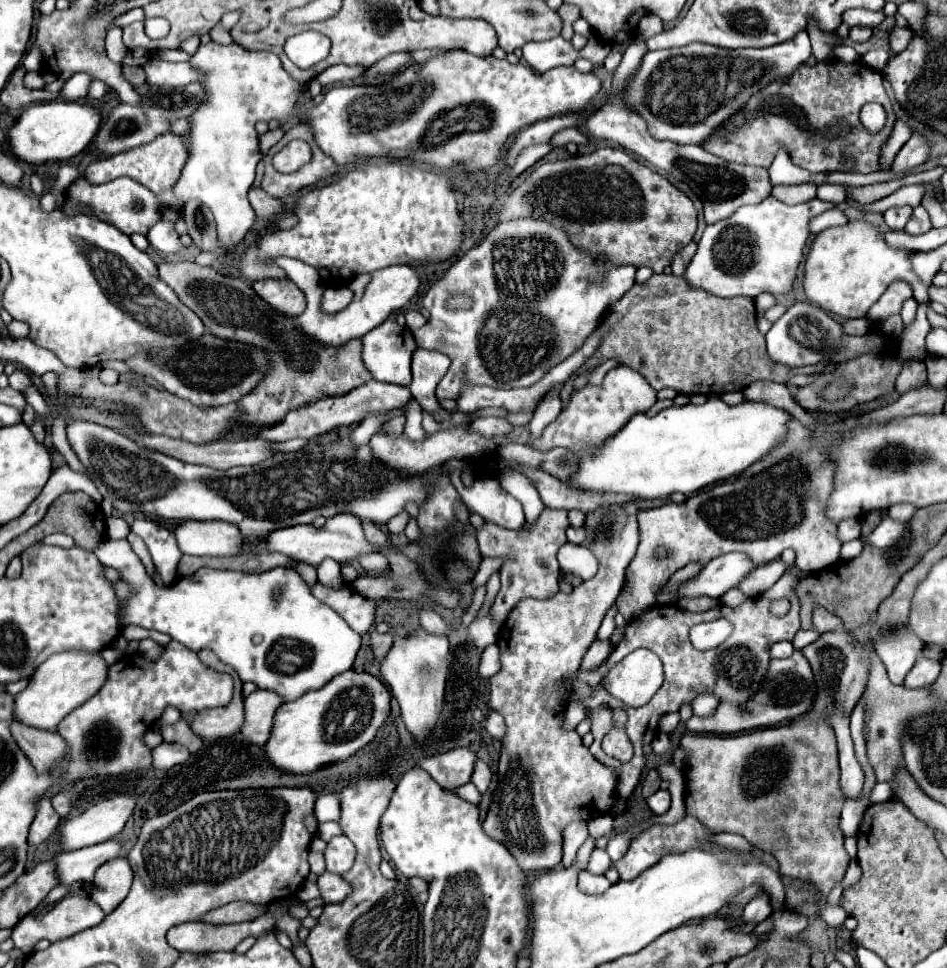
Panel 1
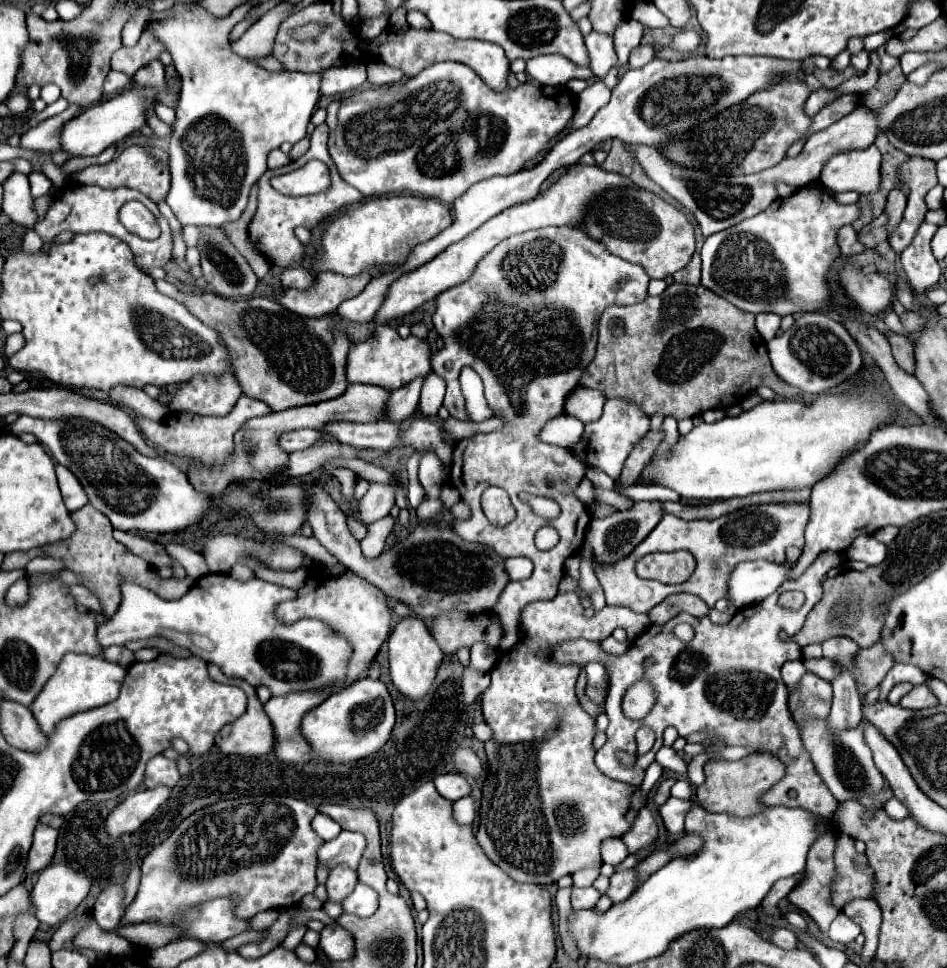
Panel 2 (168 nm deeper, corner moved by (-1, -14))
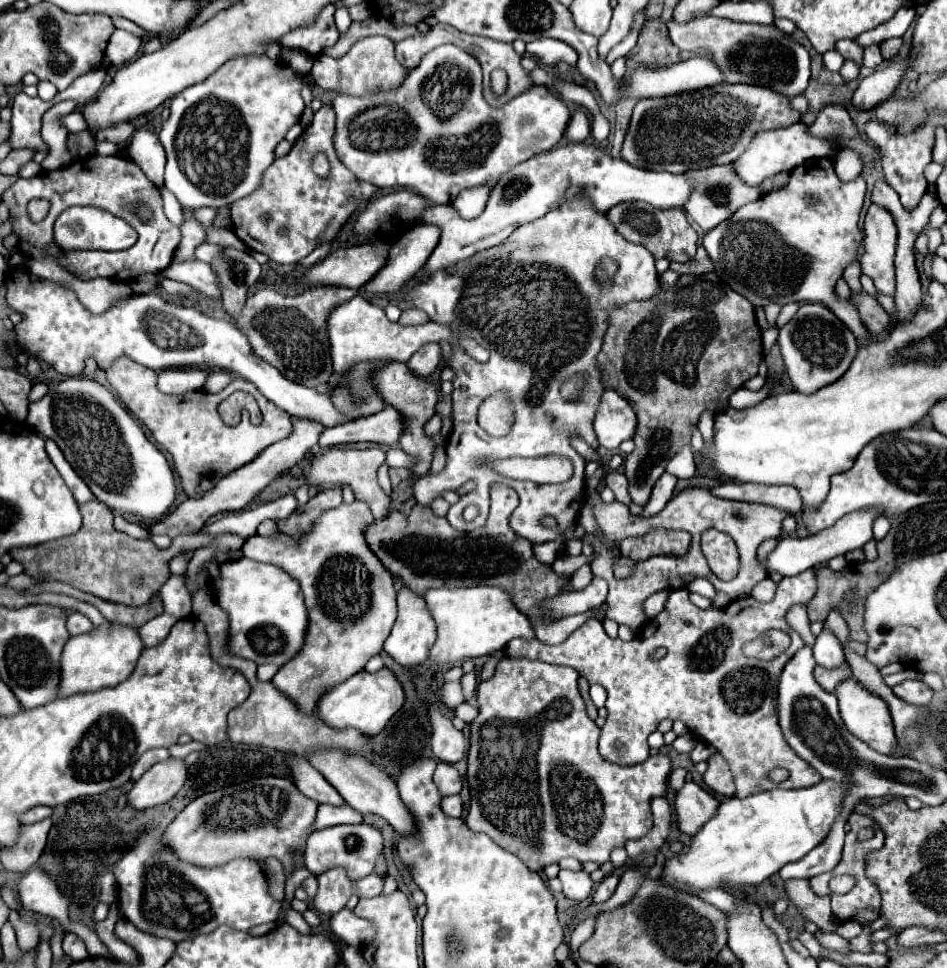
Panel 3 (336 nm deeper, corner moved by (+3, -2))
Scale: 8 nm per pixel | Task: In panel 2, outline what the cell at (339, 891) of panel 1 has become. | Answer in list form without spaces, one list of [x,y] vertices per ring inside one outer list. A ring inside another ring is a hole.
[[[358,883],[356,889],[346,897],[346,901],[342,903],[346,913],[354,913],[358,917],[370,917],[376,913],[378,907],[378,895],[372,887]]]

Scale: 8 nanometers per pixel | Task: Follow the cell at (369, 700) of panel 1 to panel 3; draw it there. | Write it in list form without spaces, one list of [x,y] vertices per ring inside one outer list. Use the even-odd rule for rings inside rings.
[[[384,667],[376,673],[368,673],[368,671],[360,671],[356,675],[352,675],[350,679],[346,679],[344,683],[336,685],[334,689],[330,689],[316,705],[316,715],[318,719],[328,725],[334,727],[336,731],[344,731],[344,729],[356,729],[362,735],[378,735],[386,723],[392,719],[392,715],[402,707],[404,703],[404,691],[402,685],[398,683],[398,679]]]

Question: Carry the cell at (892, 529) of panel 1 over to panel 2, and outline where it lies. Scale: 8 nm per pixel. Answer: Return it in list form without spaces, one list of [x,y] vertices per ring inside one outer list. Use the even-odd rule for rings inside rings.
[[[860,535],[854,539],[852,547],[848,547],[846,557],[850,561],[864,561],[868,565],[880,565],[886,557],[886,545],[876,541],[872,535]]]

